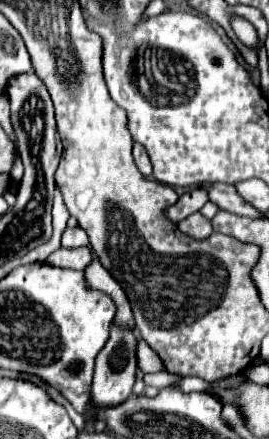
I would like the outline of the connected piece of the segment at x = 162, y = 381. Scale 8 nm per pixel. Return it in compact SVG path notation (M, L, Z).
M161 371L161 373L153 373L153 375L143 375L143 381L145 381L147 387L165 389L165 387L169 387L169 383L179 381L179 377L177 375L169 375L167 371Z

